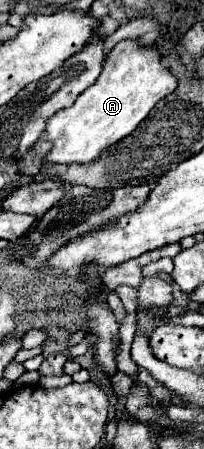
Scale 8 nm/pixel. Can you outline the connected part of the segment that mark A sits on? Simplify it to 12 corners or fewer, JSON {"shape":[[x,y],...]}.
{"shape":[[120,41],[46,125],[50,163],[94,161],[178,87],[156,47]]}

